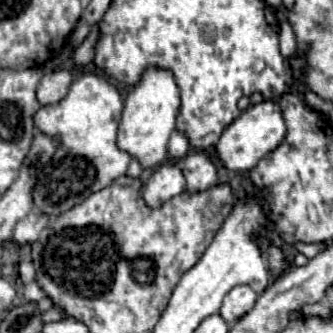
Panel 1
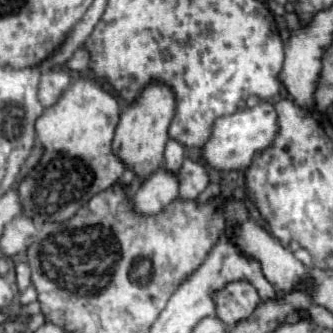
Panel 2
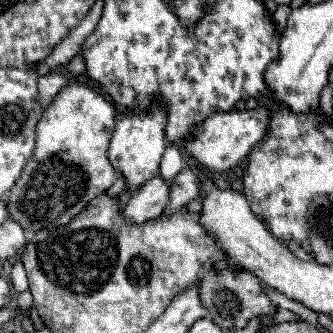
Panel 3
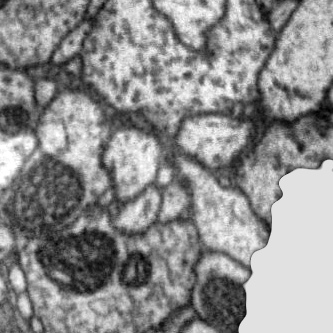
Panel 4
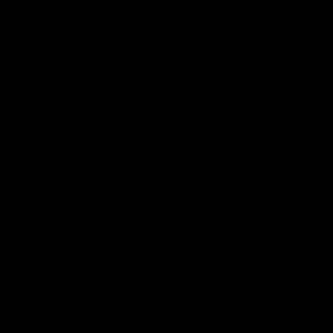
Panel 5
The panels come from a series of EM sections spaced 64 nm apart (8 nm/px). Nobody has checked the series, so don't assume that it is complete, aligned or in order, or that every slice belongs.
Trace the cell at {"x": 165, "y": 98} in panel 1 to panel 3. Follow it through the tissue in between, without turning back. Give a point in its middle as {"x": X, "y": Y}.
{"x": 138, "y": 143}

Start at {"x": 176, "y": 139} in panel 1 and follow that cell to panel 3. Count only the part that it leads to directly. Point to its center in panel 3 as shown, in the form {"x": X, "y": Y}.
{"x": 172, "y": 164}

